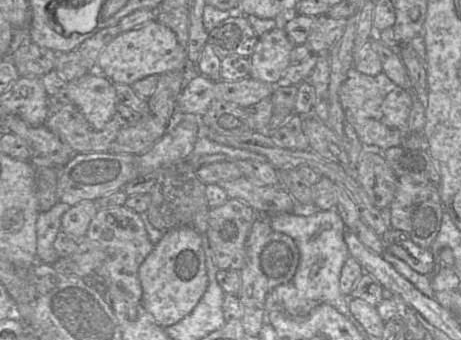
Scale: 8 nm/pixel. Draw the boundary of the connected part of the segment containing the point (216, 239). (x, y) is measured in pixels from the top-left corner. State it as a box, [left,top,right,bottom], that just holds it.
[205,199,258,271]

